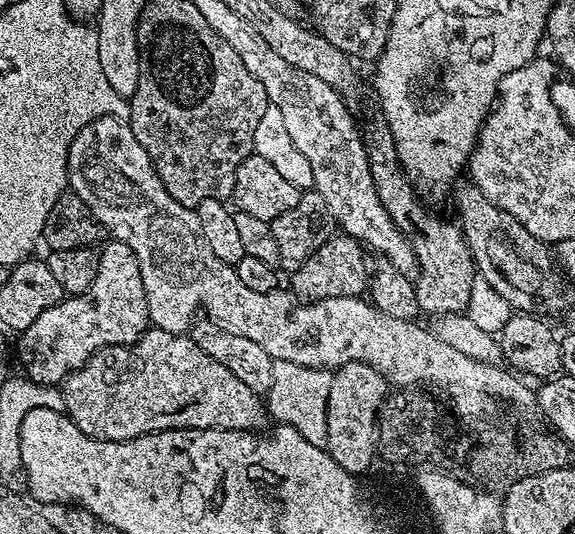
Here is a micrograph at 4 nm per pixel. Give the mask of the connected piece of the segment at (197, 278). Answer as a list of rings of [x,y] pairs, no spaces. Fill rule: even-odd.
[[[110,116],[99,117],[96,121],[86,123],[86,127],[82,127],[78,135],[74,135],[74,143],[70,143],[68,152],[68,189],[76,193],[82,203],[86,203],[86,207],[105,234],[126,243],[126,247],[134,251],[138,267],[142,271],[142,287],[146,287],[148,319],[155,328],[187,334],[197,316],[196,309],[201,309],[204,312],[201,314],[207,320],[258,343],[258,347],[269,353],[273,361],[286,360],[292,364],[301,364],[302,367],[331,371],[351,361],[365,361],[383,375],[389,386],[427,387],[432,391],[441,389],[466,413],[474,412],[479,401],[509,401],[512,405],[533,404],[533,390],[528,390],[515,372],[500,365],[484,365],[467,358],[461,351],[454,350],[450,344],[436,337],[428,325],[419,325],[419,320],[416,319],[394,319],[394,315],[386,315],[376,309],[371,300],[339,297],[305,303],[288,291],[250,291],[250,287],[246,287],[242,279],[238,279],[235,268],[222,263],[222,259],[218,259],[218,255],[210,251],[210,243],[206,243],[206,235],[202,235],[202,223],[198,223],[195,209],[187,209],[182,203],[170,199],[170,191],[162,187],[162,179],[158,179],[158,171],[154,171],[150,155],[146,155],[146,151],[142,151],[142,143],[134,139],[134,131],[127,120]]]

